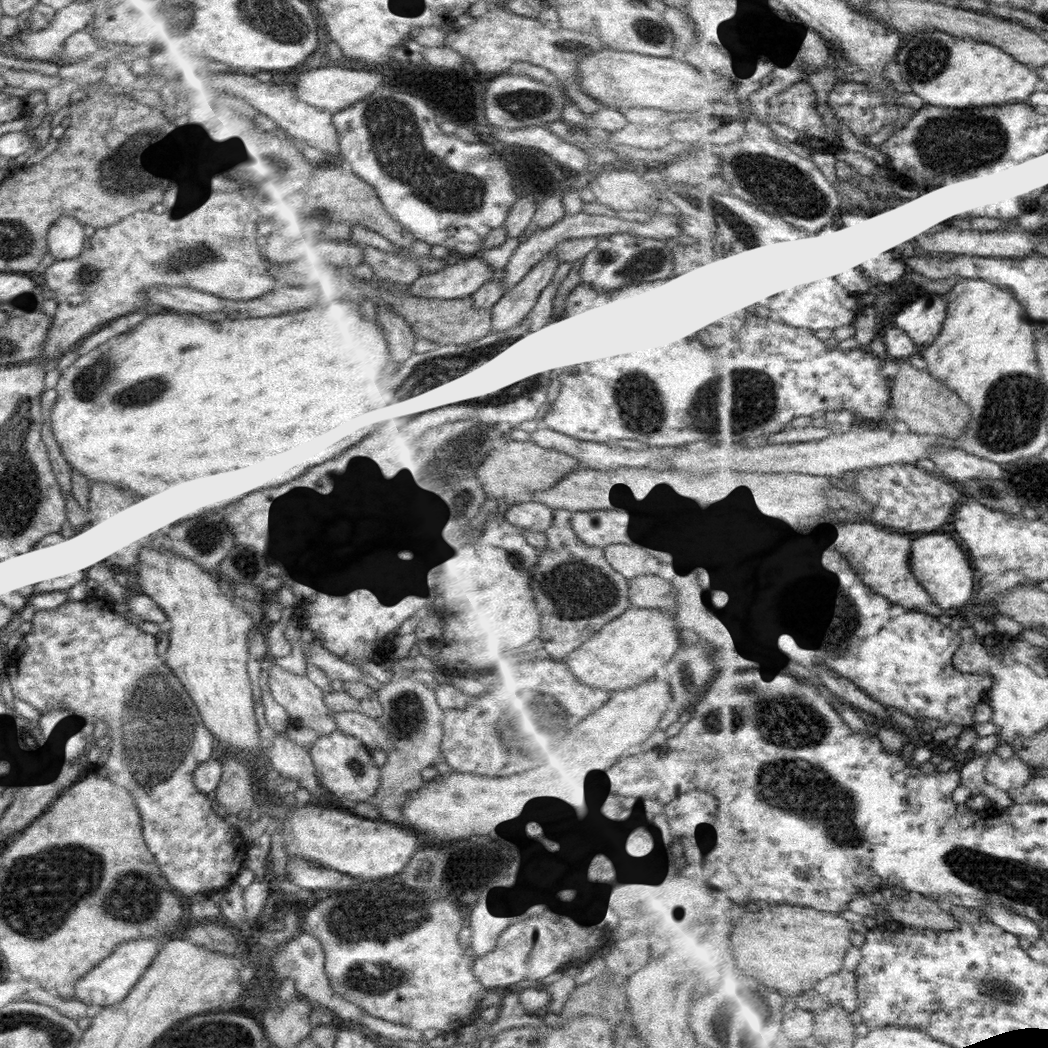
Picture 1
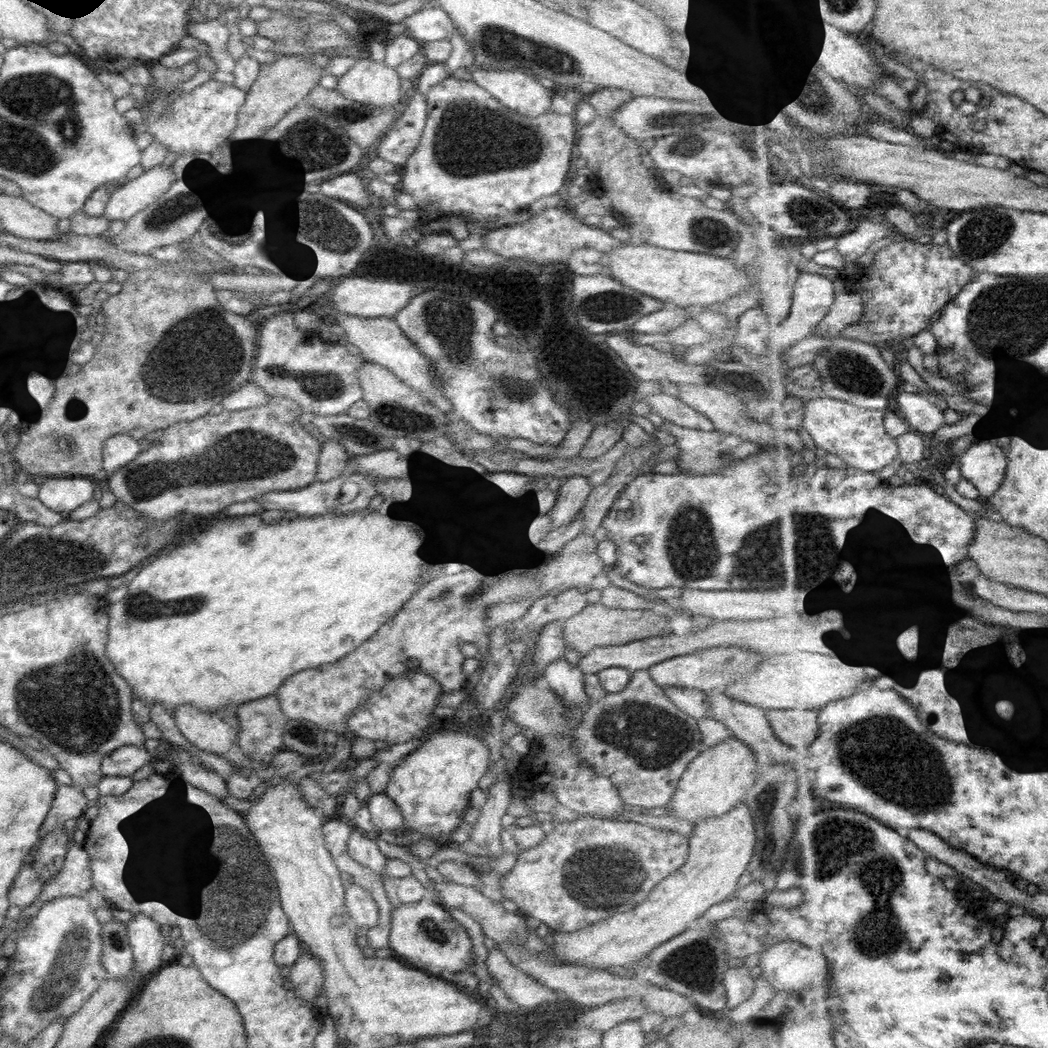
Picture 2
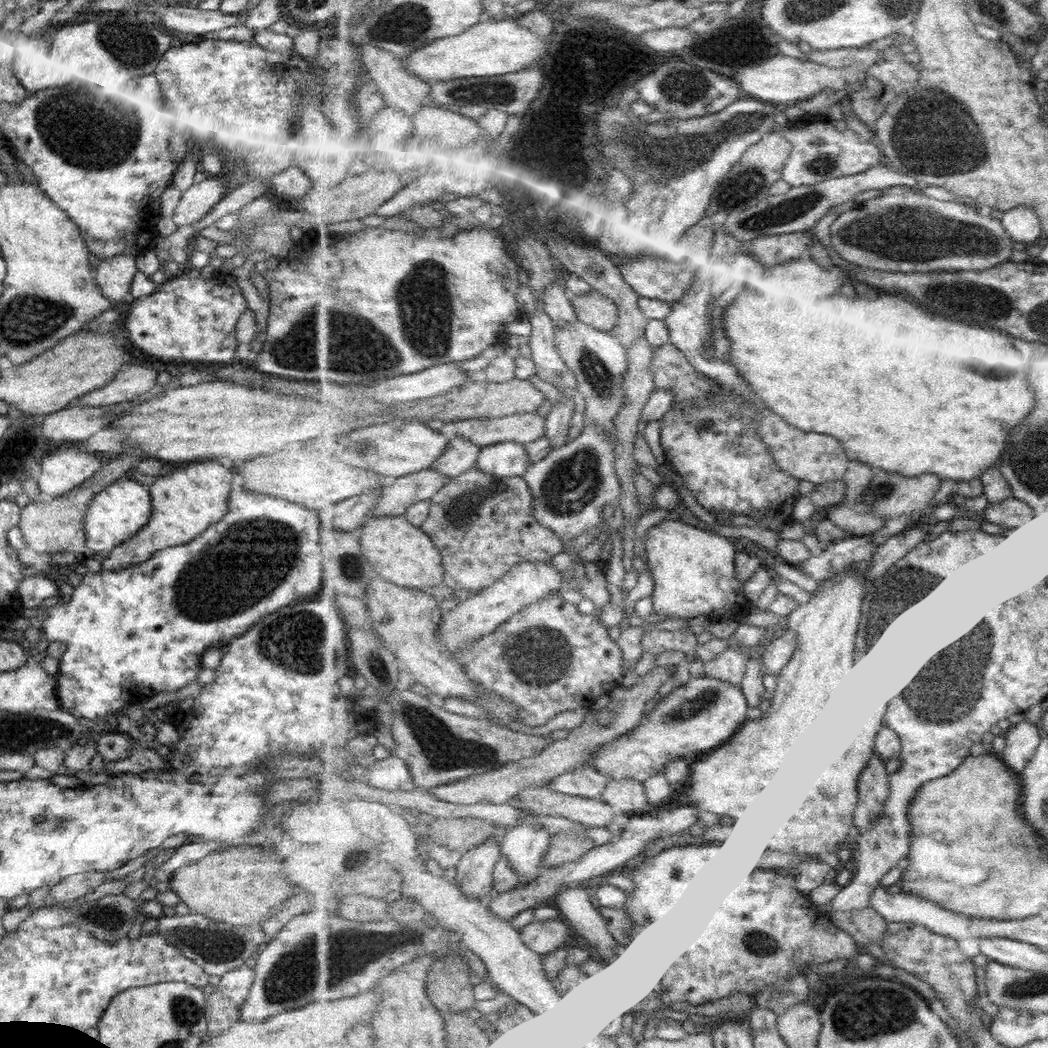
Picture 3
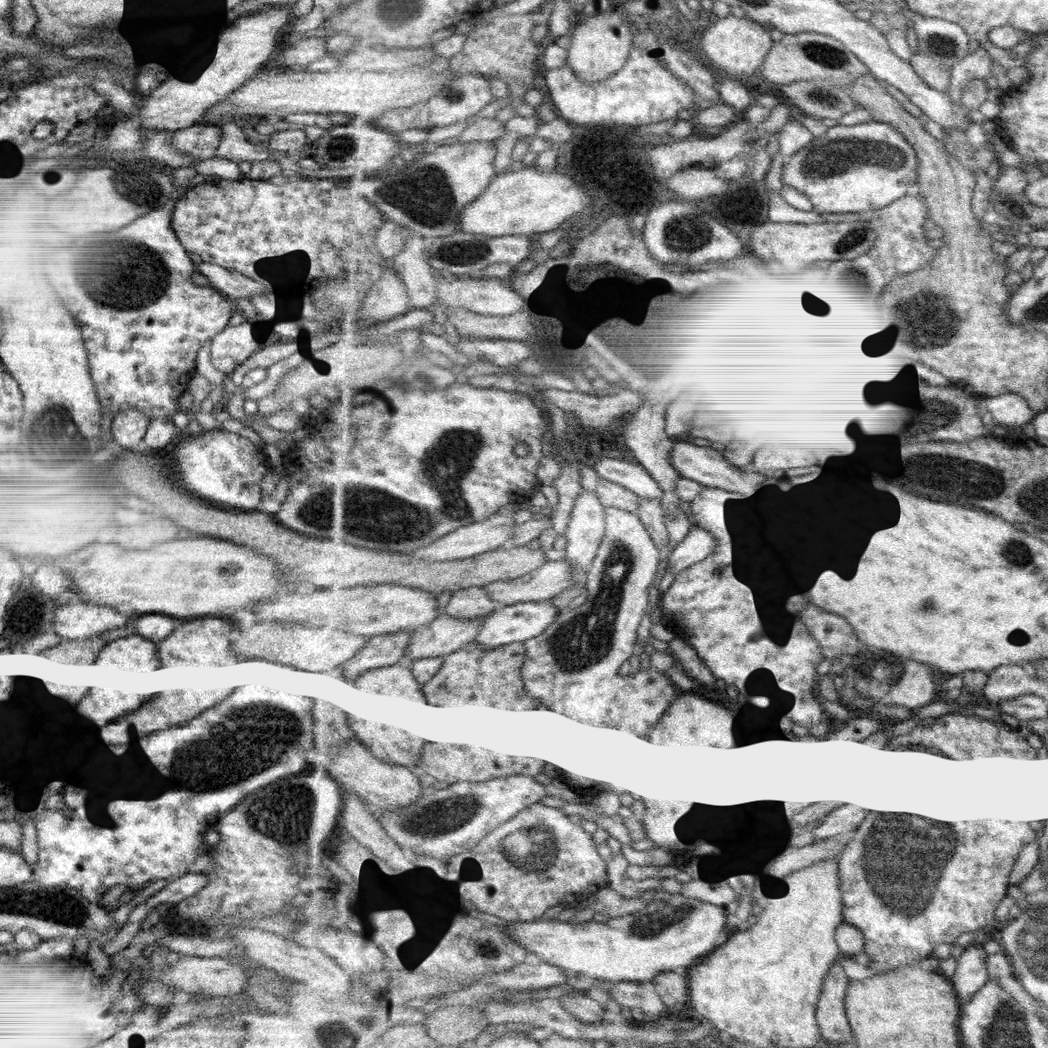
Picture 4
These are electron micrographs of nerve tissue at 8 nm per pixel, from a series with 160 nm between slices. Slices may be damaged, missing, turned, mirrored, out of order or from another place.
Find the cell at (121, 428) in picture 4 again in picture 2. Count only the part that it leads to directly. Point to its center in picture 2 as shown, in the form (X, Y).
(985, 464)

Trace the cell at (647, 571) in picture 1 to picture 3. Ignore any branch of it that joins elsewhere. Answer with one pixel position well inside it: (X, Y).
(460, 458)

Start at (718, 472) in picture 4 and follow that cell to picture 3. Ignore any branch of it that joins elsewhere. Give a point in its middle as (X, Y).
(656, 279)

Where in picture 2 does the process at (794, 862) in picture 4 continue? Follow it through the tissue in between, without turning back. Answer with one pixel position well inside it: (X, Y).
(361, 906)

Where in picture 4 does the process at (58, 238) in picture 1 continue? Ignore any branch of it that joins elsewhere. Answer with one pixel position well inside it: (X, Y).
(1010, 410)

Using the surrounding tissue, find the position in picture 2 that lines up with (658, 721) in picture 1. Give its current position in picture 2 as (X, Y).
(741, 871)

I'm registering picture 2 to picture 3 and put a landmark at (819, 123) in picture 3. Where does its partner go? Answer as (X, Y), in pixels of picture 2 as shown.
(313, 345)

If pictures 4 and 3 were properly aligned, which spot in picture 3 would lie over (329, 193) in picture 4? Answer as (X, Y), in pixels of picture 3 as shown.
(315, 37)

